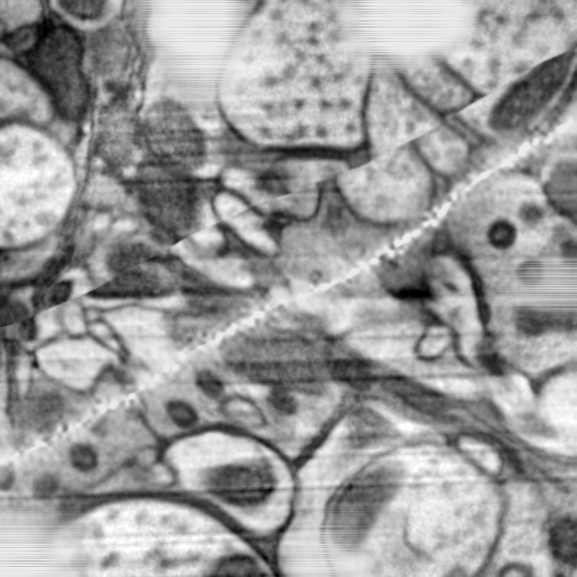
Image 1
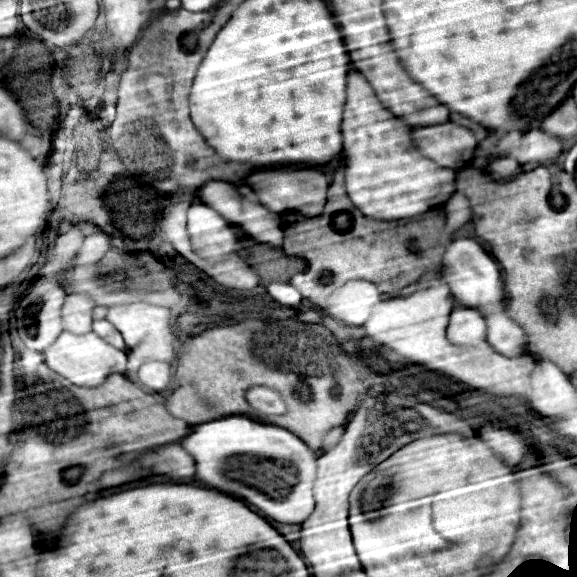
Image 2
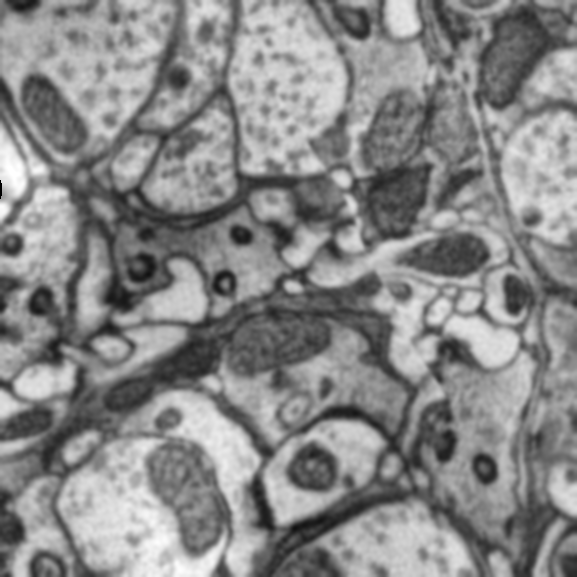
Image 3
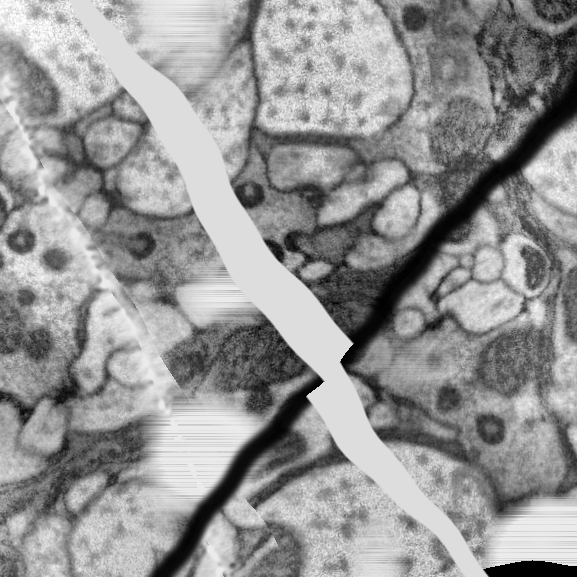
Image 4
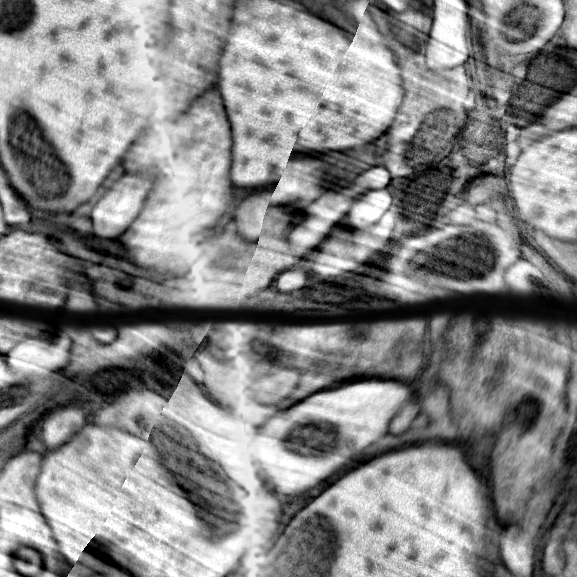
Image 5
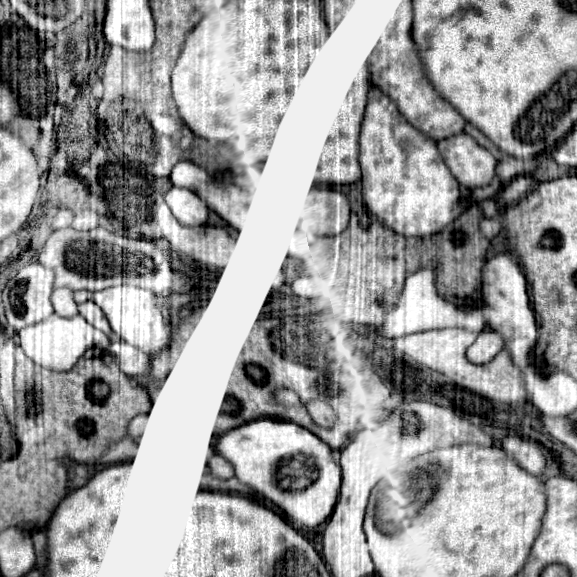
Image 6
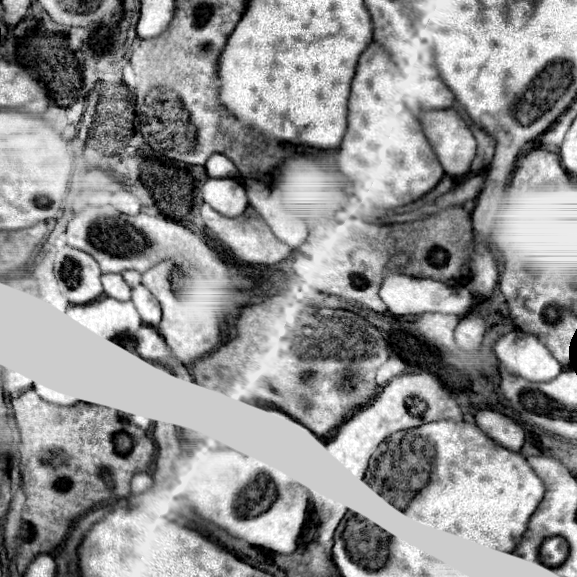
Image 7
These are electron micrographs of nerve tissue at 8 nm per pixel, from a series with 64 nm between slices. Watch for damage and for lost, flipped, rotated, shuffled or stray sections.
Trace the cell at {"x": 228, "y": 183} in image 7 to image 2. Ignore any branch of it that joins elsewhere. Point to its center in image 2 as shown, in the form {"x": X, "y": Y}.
{"x": 210, "y": 238}

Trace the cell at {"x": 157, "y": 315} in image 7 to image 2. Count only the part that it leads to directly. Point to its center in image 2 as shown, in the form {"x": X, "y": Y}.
{"x": 104, "y": 331}

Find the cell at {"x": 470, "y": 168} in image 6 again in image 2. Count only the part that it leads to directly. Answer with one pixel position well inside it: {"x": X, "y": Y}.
{"x": 453, "y": 146}

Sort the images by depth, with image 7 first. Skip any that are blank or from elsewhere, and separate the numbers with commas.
7, 3, 5, 6, 1, 4, 2

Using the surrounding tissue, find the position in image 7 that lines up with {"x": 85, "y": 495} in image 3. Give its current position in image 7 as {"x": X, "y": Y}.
{"x": 506, "y": 480}

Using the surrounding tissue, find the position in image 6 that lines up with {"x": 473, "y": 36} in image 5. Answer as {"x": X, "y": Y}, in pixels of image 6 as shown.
{"x": 102, "y": 14}

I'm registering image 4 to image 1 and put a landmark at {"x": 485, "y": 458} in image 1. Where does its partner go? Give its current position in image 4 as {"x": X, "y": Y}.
{"x": 79, "y": 493}

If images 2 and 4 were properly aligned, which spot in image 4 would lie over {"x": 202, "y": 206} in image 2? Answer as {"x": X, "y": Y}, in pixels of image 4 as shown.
{"x": 405, "y": 188}

